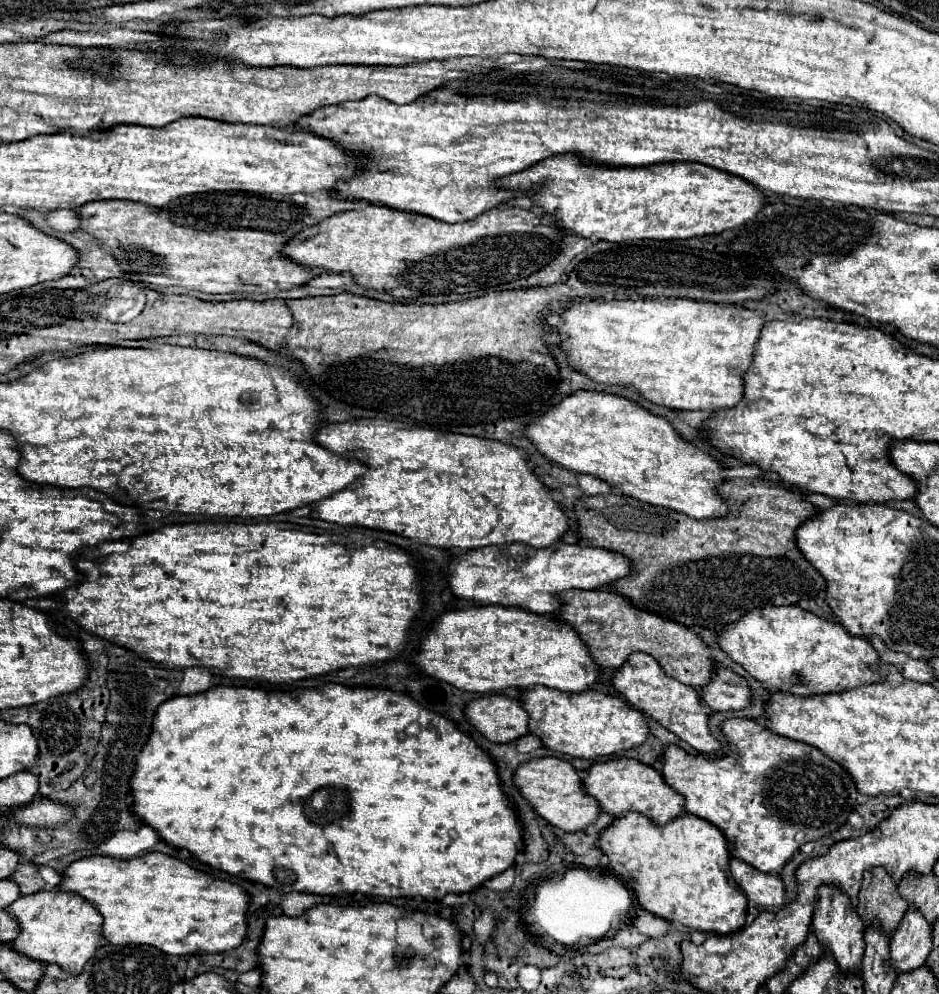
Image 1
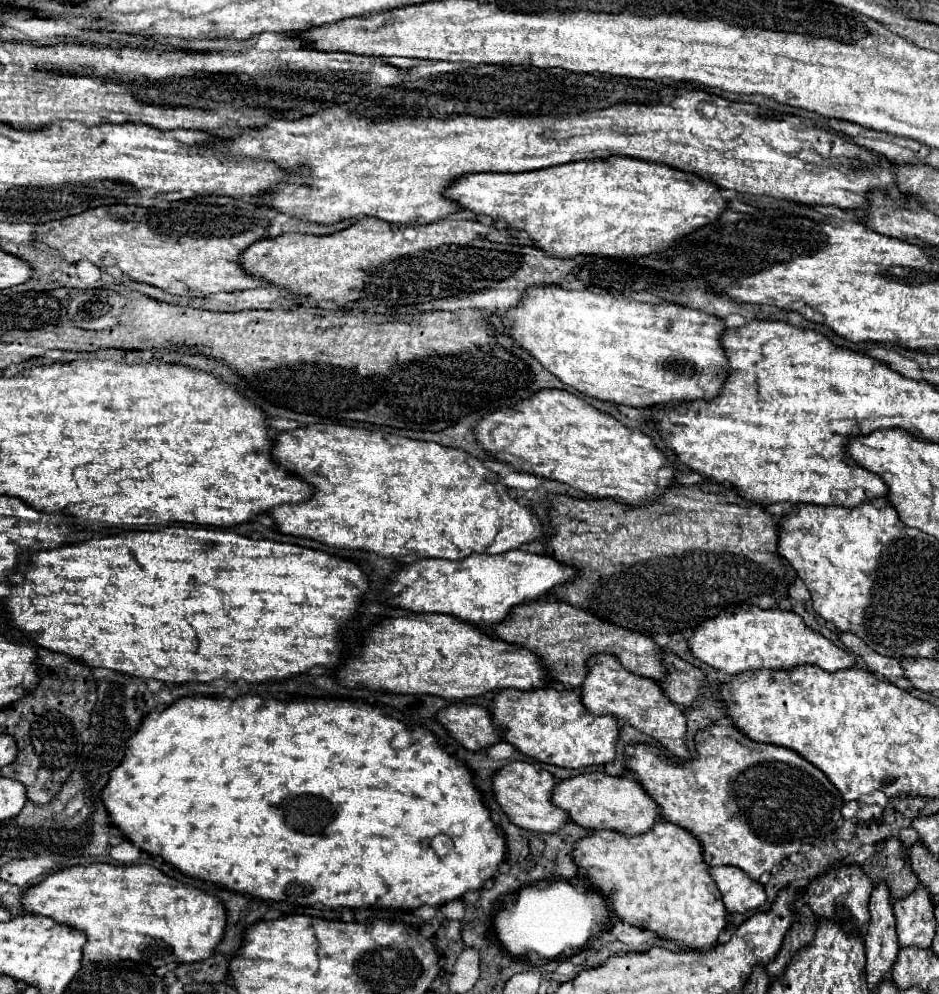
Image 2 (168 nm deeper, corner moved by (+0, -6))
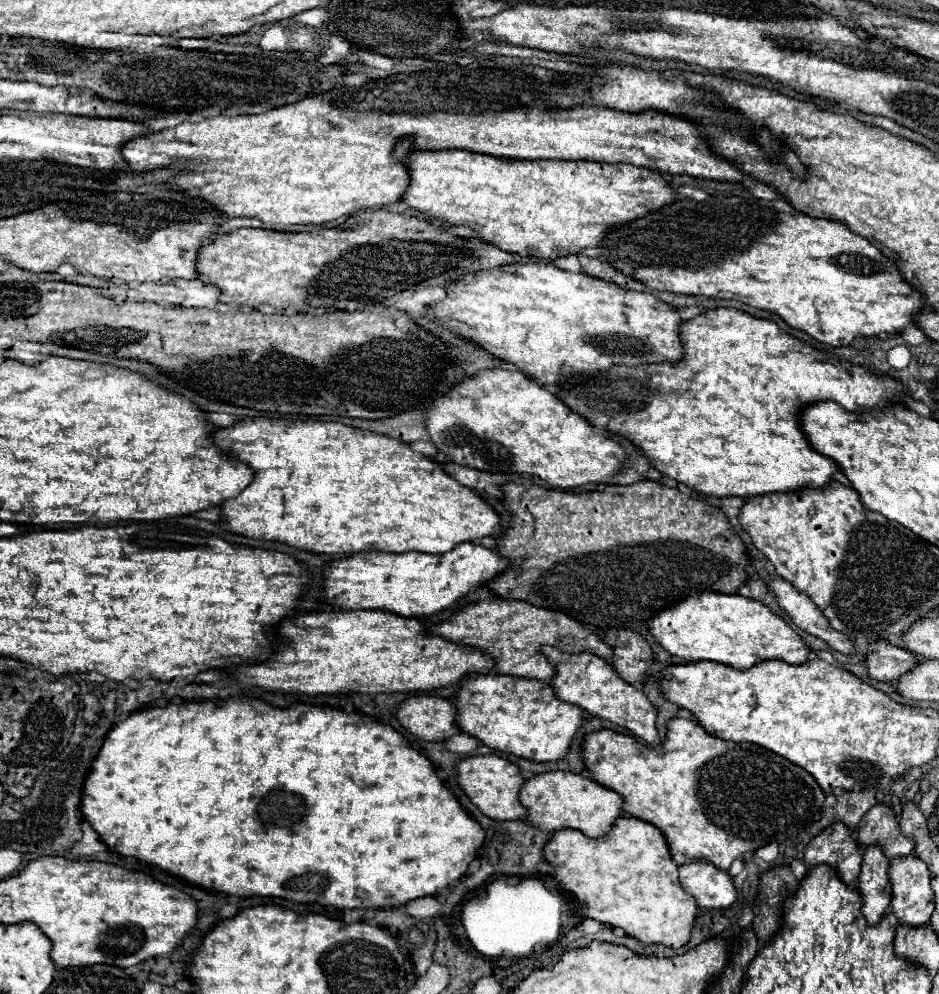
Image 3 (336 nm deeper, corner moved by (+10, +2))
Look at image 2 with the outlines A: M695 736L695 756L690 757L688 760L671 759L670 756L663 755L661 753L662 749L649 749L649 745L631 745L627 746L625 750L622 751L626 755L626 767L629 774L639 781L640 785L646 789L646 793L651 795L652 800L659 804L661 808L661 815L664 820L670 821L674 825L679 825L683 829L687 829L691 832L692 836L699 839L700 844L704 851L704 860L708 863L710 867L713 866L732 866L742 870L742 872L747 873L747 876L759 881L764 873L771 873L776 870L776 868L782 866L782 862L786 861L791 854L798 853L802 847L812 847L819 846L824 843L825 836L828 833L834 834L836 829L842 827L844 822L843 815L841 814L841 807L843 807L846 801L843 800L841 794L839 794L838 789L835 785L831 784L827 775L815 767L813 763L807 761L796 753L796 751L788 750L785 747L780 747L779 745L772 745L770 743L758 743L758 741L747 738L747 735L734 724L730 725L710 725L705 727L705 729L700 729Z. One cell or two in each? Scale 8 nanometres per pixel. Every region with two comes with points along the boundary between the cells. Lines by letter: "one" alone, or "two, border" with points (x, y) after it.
A: one

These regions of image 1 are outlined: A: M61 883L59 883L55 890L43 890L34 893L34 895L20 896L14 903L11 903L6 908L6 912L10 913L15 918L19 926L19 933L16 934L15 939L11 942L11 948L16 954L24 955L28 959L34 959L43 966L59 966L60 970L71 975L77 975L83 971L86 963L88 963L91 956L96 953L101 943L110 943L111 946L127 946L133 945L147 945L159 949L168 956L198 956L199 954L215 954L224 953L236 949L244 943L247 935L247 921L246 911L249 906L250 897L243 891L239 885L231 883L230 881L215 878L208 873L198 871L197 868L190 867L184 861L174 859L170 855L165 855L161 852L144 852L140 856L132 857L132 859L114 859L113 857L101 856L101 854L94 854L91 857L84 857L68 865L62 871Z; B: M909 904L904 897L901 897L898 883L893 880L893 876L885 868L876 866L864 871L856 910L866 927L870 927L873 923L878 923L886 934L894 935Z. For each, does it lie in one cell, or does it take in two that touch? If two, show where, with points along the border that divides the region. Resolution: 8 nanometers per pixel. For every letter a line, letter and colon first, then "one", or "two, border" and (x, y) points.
A: two, border (55, 889), (74, 892), (95, 908), (102, 919), (100, 929), (103, 941)
B: one

